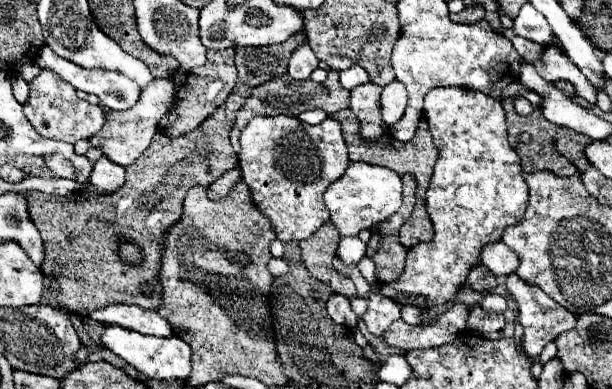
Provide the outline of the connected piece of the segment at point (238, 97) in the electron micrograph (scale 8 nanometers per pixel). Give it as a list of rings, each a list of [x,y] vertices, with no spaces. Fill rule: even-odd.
[[[297,34],[287,42],[273,46],[237,46],[235,66],[241,80],[225,104],[203,120],[197,130],[191,130],[185,136],[169,138],[157,132],[149,148],[127,168],[127,182],[113,196],[101,198],[91,192],[79,192],[73,196],[45,196],[41,192],[25,192],[29,218],[37,226],[45,246],[45,258],[39,266],[43,272],[45,296],[49,292],[49,282],[55,280],[59,284],[57,302],[61,308],[83,316],[109,304],[135,304],[147,310],[157,310],[161,306],[161,294],[157,300],[151,300],[139,292],[139,284],[159,284],[157,276],[161,270],[163,252],[161,242],[165,232],[181,220],[187,190],[197,184],[209,186],[227,170],[237,166],[235,152],[229,144],[235,112],[243,106],[247,92],[287,72],[287,60],[303,40],[305,34]],[[123,240],[139,246],[143,254],[141,262],[129,264],[121,260],[119,246]]]

